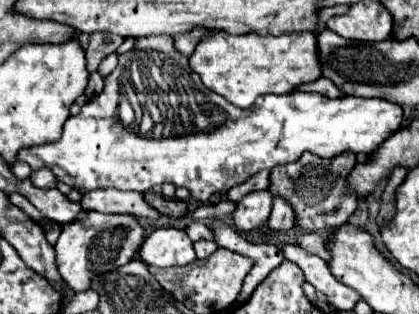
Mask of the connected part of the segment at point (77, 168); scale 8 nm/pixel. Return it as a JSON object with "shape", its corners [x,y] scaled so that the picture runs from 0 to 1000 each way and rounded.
{"shape":[[[356,111],[356,118],[327,118],[322,150],[308,182],[346,182],[356,175],[360,194],[375,201],[375,220],[384,226],[384,277],[394,277],[394,296],[403,303],[403,328],[413,347],[413,430],[394,443],[346,443],[313,411],[294,404],[284,379],[284,245],[270,232],[251,245],[251,277],[241,303],[227,303],[208,334],[193,341],[193,360],[179,373],[165,373],[150,411],[150,430],[131,455],[107,455],[88,468],[69,468],[50,481],[45,513],[64,513],[79,545],[112,532],[131,551],[141,576],[165,589],[169,602],[184,602],[193,615],[222,608],[222,602],[308,602],[308,608],[356,608],[370,589],[413,583],[418,596],[451,602],[456,627],[465,640],[494,646],[504,621],[523,615],[537,621],[551,596],[585,583],[599,557],[609,557],[623,538],[652,538],[656,525],[709,513],[728,481],[742,481],[752,494],[790,506],[795,494],[809,494],[814,481],[842,481],[842,487],[885,487],[895,481],[928,430],[938,430],[962,385],[962,354],[943,328],[919,328],[919,315],[871,315],[871,309],[814,309],[814,315],[785,315],[761,296],[699,296],[685,309],[671,303],[623,303],[599,347],[570,347],[551,328],[542,328],[527,303],[499,290],[480,252],[456,226],[451,182],[422,169],[413,143],[413,118],[394,111]]]}

